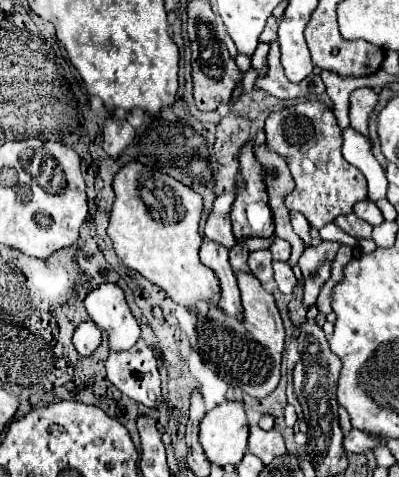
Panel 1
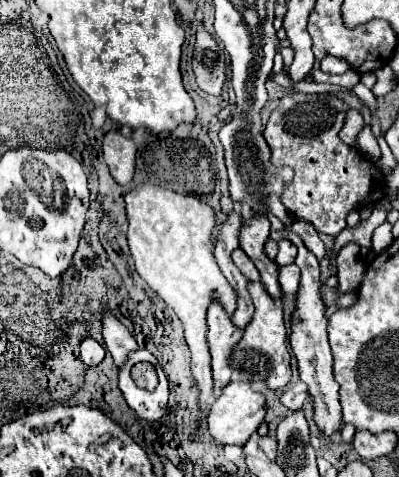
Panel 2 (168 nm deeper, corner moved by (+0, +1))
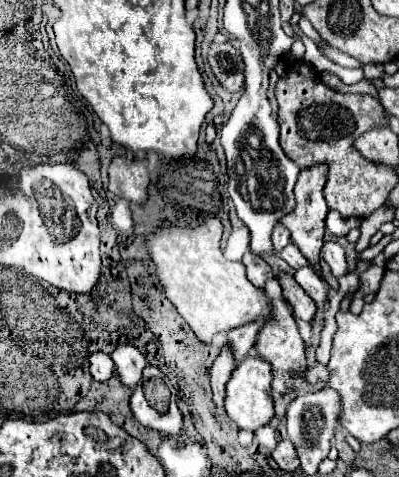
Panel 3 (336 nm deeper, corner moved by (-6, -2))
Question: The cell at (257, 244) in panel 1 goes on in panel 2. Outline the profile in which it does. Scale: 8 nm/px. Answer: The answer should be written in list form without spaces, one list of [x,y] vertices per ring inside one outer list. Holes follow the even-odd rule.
[[[282,229],[282,231],[272,231],[270,237],[274,241],[280,239],[288,239],[298,247],[298,257],[296,257],[296,265],[302,271],[302,283],[300,283],[300,293],[298,293],[298,303],[296,303],[296,311],[292,315],[292,335],[290,335],[290,345],[292,351],[298,359],[298,371],[302,381],[308,385],[308,391],[314,399],[314,421],[316,425],[322,429],[322,433],[326,437],[334,435],[342,421],[340,421],[340,403],[338,403],[338,385],[332,377],[332,351],[330,351],[330,343],[328,343],[328,319],[326,319],[326,305],[322,299],[322,283],[320,283],[320,265],[318,259],[314,257],[312,251],[306,249],[306,245],[302,243],[302,239],[292,231],[292,229]]]

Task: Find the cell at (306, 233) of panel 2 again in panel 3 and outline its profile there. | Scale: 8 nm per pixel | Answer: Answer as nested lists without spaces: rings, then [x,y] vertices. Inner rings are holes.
[[[328,240],[324,244],[324,248],[322,248],[322,258],[326,260],[326,264],[330,266],[330,270],[332,270],[332,274],[336,278],[346,274],[346,258],[344,258],[344,250],[342,250],[342,246],[338,242]]]

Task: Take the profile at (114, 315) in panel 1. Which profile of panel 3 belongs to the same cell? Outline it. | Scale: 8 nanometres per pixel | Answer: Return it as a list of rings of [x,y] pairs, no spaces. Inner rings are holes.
[[[120,344],[110,358],[116,364],[120,382],[124,386],[134,388],[142,378],[142,370],[146,366],[146,356],[134,344]]]

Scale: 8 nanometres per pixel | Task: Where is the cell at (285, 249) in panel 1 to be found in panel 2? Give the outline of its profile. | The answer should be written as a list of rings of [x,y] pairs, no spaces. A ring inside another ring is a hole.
[[[280,241],[278,243],[278,255],[276,255],[276,263],[282,267],[282,265],[290,265],[290,263],[294,263],[294,259],[296,259],[296,245],[292,245],[290,241]]]

